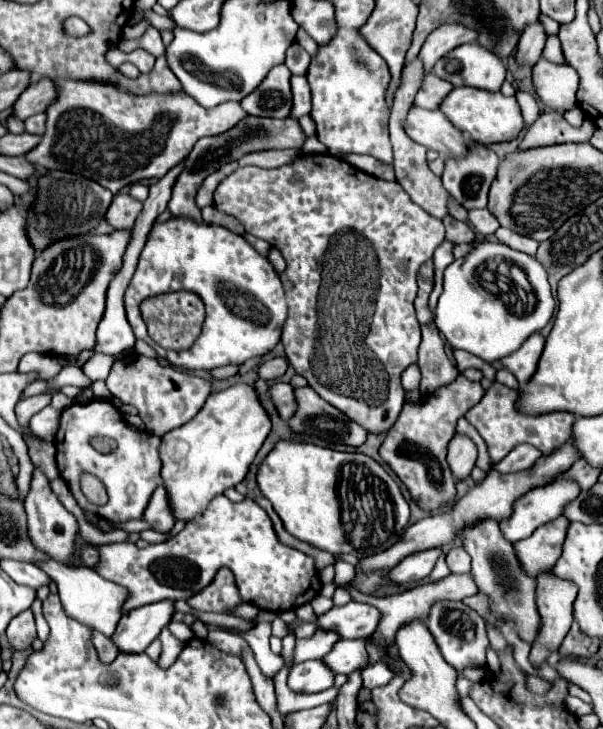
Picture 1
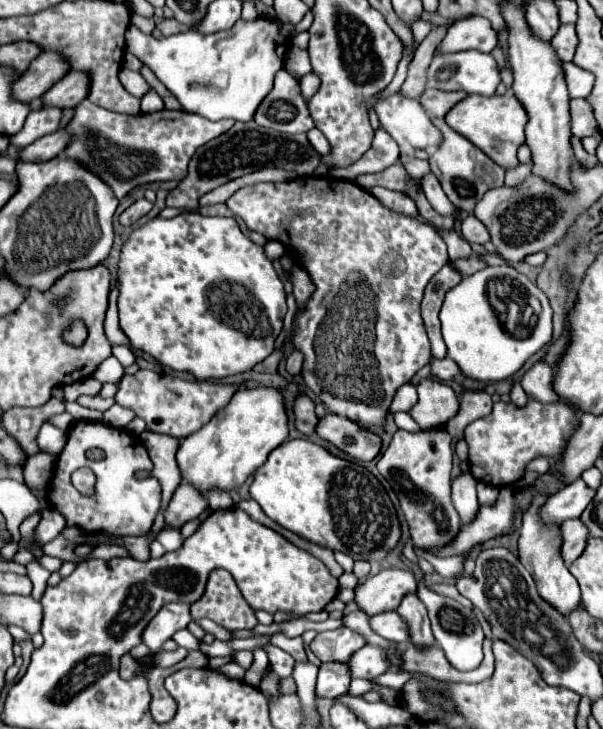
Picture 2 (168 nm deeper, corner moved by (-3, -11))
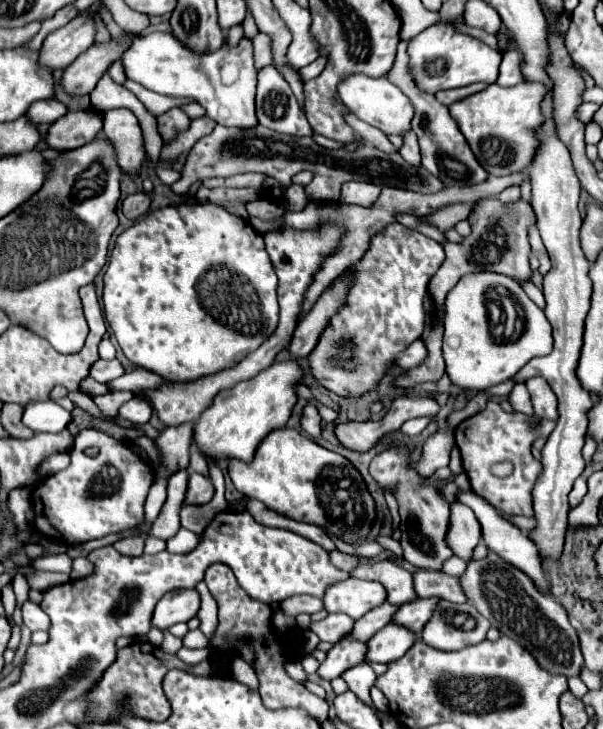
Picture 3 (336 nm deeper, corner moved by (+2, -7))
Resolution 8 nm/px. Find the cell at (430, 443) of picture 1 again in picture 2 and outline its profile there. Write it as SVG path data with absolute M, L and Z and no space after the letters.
M464 393L460 397L460 411L444 427L430 431L396 431L390 447L378 461L380 475L390 483L398 495L400 509L408 521L414 547L434 551L446 547L458 535L460 517L450 499L450 469L454 459L454 443L462 439L466 425L486 417L492 411L492 399L484 393Z

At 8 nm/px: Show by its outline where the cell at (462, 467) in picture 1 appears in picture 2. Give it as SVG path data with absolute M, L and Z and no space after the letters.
M464 473L452 483L452 503L460 515L460 523L468 523L478 513L480 505L476 499L476 483L478 481L472 473Z

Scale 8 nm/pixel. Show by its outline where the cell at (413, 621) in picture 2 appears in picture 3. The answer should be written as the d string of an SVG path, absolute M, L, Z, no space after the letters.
M377 561L373 565L355 567L351 571L351 577L379 581L381 585L385 585L387 601L395 607L401 607L405 603L419 599L415 593L415 587L413 587L413 575L391 561Z

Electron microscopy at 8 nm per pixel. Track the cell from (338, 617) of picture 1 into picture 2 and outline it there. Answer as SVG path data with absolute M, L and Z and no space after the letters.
M388 611L388 613L370 617L370 625L374 633L382 635L388 641L394 641L398 645L410 641L410 631L406 631L406 621L396 611Z

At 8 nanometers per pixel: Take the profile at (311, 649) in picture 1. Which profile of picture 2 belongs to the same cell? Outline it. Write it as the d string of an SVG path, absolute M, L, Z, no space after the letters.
M340 627L336 631L318 633L316 639L310 643L310 649L322 663L328 661L346 663L350 661L350 655L354 655L362 645L366 645L366 639L362 639L362 635L346 627Z

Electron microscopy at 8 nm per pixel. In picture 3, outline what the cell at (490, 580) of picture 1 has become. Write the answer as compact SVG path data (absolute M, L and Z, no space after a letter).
M489 551L485 559L471 561L467 565L467 571L459 577L459 583L467 601L491 623L491 627L525 647L545 671L565 677L581 675L585 665L583 653L577 631L569 623L567 611L553 599L549 591L541 591L529 575L503 561L497 553Z

